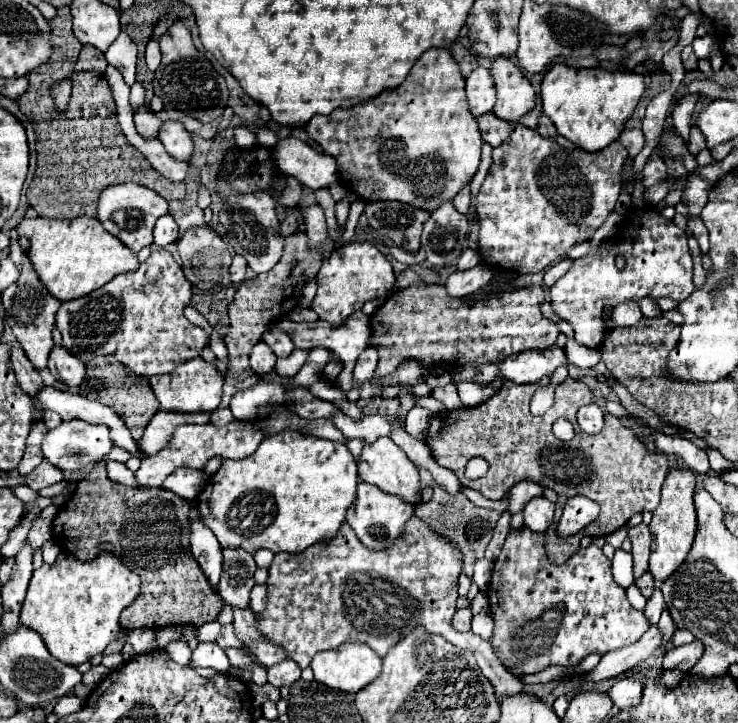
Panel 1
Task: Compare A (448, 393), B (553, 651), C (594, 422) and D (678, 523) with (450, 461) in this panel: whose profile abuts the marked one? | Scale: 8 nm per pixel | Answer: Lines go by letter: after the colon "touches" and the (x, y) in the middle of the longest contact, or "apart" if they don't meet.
A: touches (456, 409)
B: touches (558, 564)
C: touches (578, 423)
D: touches (660, 490)

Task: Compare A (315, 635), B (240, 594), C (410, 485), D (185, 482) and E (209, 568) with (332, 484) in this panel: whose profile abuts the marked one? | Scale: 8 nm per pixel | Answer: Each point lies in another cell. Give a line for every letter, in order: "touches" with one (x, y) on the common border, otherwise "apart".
A: touches (313, 544)
B: touches (239, 547)
C: touches (357, 471)
D: touches (202, 489)
E: touches (206, 525)

